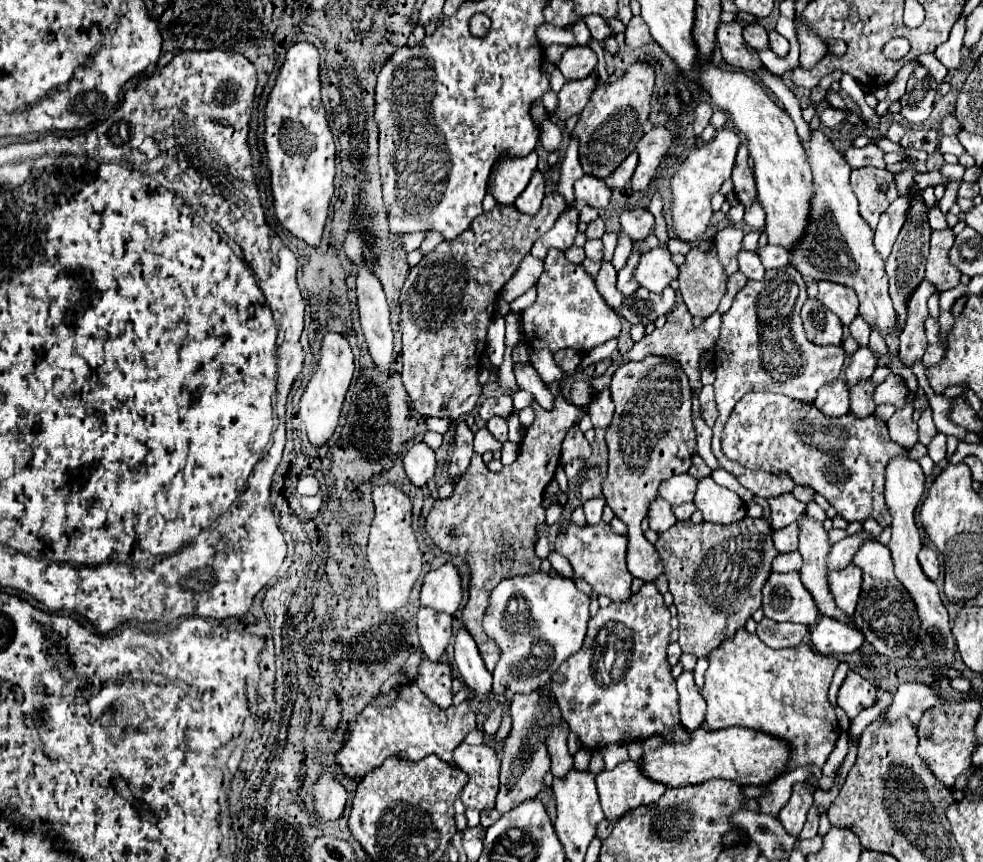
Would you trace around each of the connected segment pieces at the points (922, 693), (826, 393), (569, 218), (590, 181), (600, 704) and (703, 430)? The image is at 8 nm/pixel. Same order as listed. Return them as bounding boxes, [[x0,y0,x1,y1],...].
[[885,684,937,726],[813,378,849,416],[531,206,579,258],[575,176,611,208],[549,582,679,750],[693,392,719,468]]

